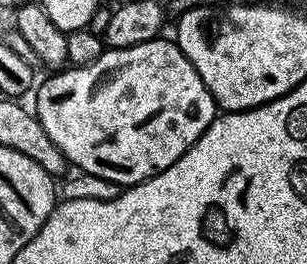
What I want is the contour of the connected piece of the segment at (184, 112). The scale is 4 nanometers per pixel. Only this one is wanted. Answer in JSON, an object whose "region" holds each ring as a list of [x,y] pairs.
{"region":[[[171,38],[141,42],[137,46],[129,46],[128,48],[107,48],[101,54],[101,58],[97,58],[97,62],[80,68],[64,67],[62,70],[51,74],[51,77],[42,84],[43,81],[34,93],[36,96],[33,111],[38,116],[41,126],[45,126],[45,134],[49,134],[49,138],[53,138],[53,142],[57,142],[61,154],[65,154],[65,158],[74,167],[76,164],[76,169],[79,172],[88,172],[97,178],[105,178],[120,186],[139,184],[151,176],[156,176],[158,172],[163,172],[169,166],[173,166],[173,162],[177,162],[177,158],[181,158],[181,154],[185,154],[197,142],[197,138],[201,138],[203,131],[213,123],[217,115],[217,105],[209,94],[205,82],[201,82],[201,74],[197,74],[197,70],[193,70],[189,58],[185,58],[185,54]]]}

